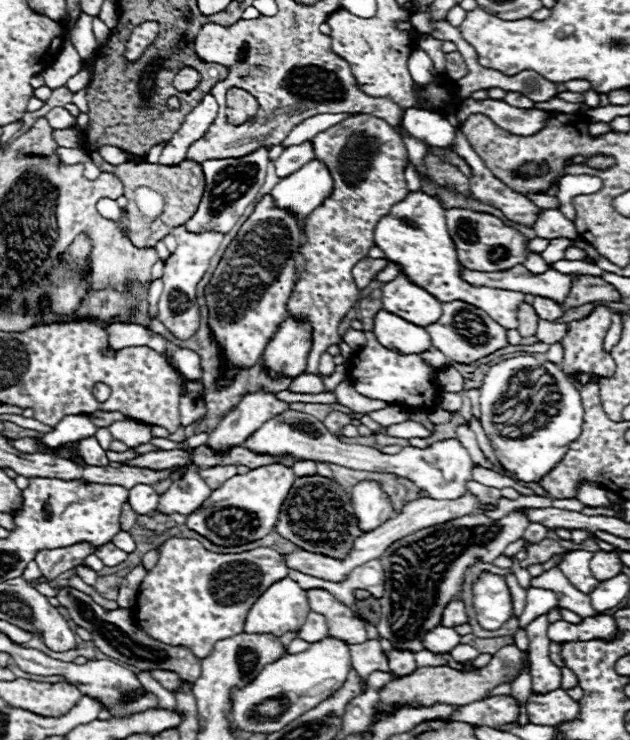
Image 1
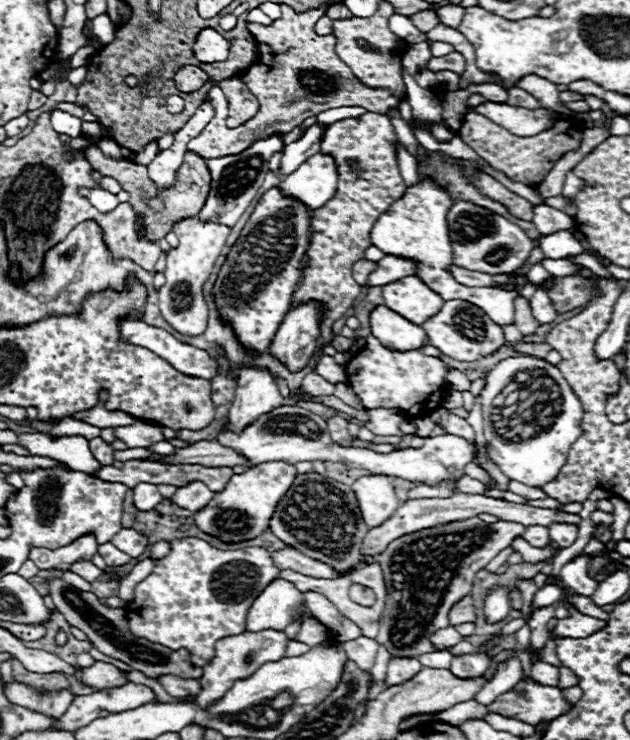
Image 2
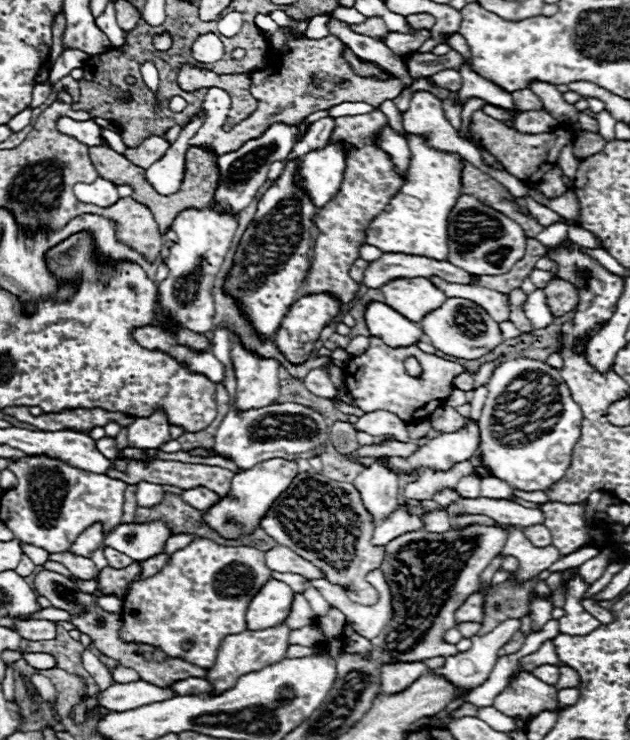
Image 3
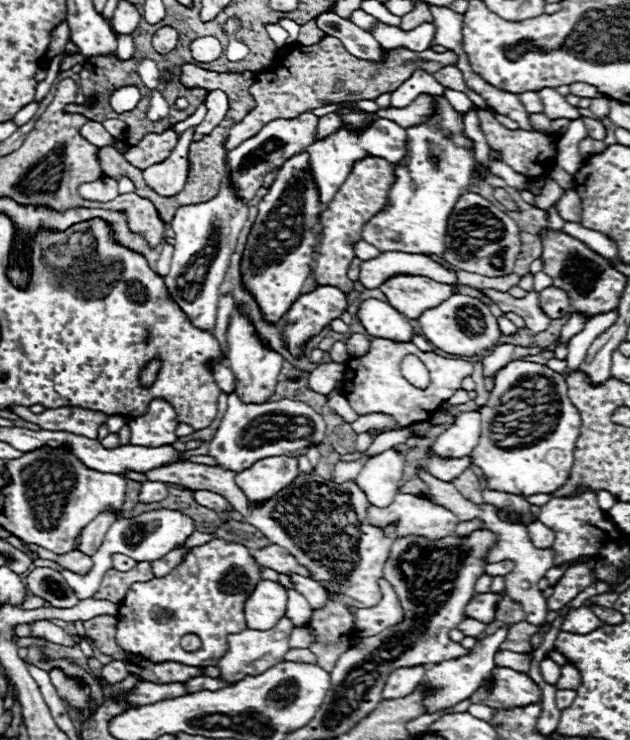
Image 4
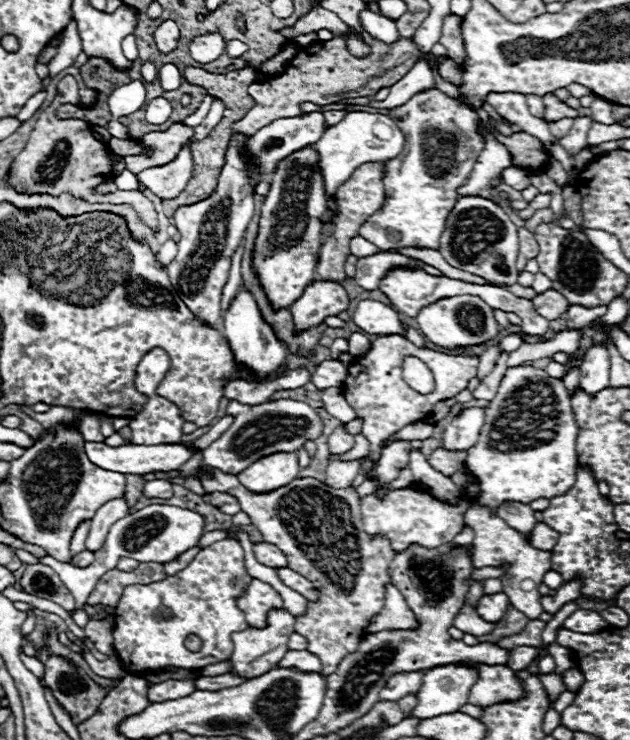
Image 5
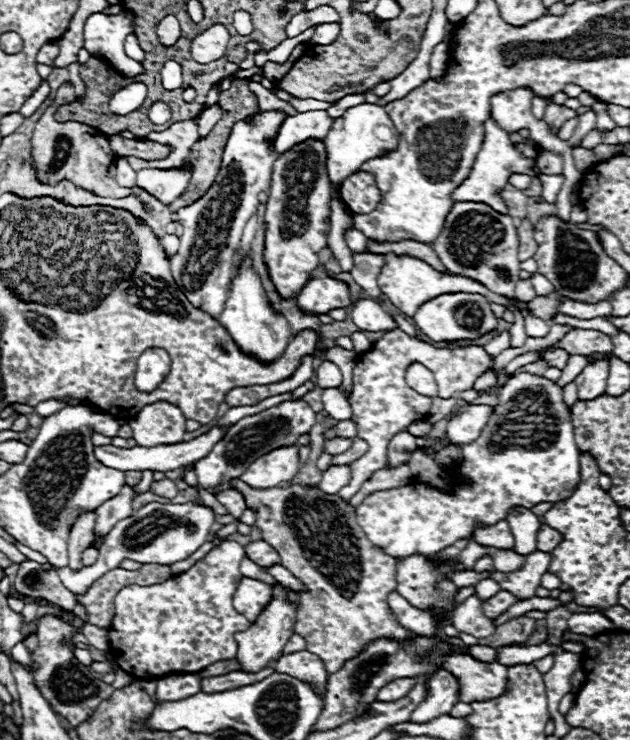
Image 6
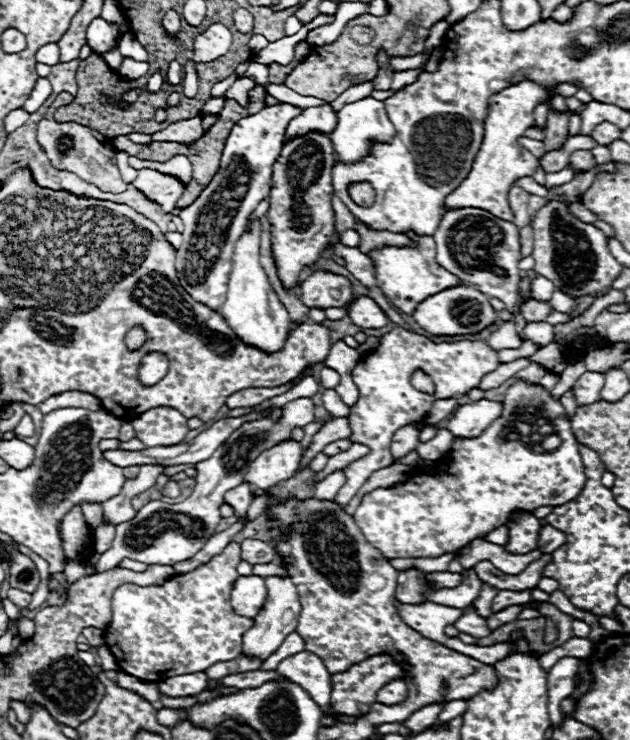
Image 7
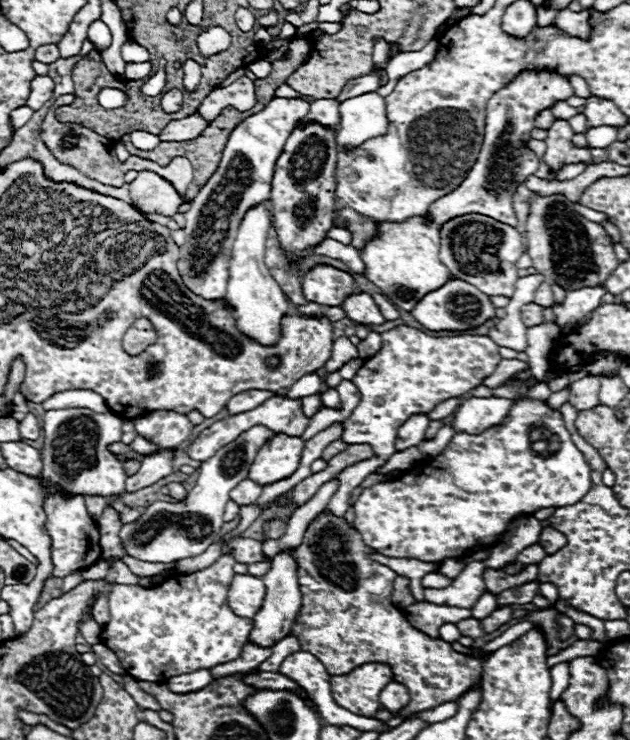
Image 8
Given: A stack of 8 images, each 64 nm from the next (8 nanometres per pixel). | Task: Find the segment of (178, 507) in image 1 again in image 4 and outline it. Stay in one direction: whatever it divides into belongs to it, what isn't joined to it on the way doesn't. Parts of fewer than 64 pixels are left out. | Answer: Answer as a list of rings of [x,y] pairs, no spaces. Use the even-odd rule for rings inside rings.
[[[194,490],[192,492],[196,504],[204,506],[204,508],[210,508],[210,510],[216,510],[216,512],[230,512],[232,506],[228,504],[226,498],[222,498],[220,494],[214,494],[214,492],[208,492],[208,490]]]

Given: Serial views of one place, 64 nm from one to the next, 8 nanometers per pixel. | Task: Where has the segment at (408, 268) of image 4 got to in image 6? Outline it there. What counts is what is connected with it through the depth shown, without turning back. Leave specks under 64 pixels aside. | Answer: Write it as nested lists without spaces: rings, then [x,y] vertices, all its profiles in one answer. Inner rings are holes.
[[[352,254],[354,256],[354,268],[352,268],[352,278],[356,280],[358,286],[362,286],[362,290],[372,296],[378,298],[380,296],[380,286],[378,286],[378,274],[384,266],[384,256],[382,254]]]

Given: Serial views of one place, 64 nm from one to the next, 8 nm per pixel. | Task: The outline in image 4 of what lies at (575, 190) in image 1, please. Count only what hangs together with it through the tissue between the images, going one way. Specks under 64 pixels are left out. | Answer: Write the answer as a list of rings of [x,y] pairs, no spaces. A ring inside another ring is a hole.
[[[572,120],[568,130],[564,132],[564,136],[558,142],[558,156],[556,156],[556,164],[566,170],[568,174],[576,174],[582,166],[582,156],[578,154],[578,144],[580,140],[586,136],[586,128],[582,124],[582,120]]]

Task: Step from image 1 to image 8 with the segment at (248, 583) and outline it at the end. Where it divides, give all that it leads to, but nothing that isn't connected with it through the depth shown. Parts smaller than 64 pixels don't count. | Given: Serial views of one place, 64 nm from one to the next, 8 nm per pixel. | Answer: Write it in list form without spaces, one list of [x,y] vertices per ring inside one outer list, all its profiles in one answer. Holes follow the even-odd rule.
[[[222,554],[212,566],[194,574],[178,574],[152,588],[118,584],[108,596],[110,622],[102,626],[102,644],[118,656],[126,674],[146,682],[166,682],[172,676],[212,668],[236,660],[254,622],[236,616],[228,606],[234,556]]]

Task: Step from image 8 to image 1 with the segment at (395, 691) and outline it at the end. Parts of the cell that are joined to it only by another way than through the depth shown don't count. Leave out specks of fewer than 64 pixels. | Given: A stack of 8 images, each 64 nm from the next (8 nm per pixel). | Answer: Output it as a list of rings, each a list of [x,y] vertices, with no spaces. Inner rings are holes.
[[[392,648],[390,654],[388,654],[388,660],[390,660],[390,668],[394,672],[394,678],[410,674],[416,668],[414,654],[408,652],[408,650],[396,650],[396,648]]]

